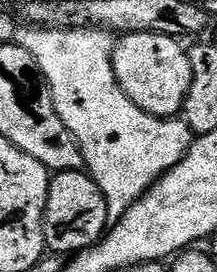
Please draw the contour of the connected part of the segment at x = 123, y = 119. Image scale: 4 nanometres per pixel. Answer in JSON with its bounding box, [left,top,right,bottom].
[16,25,194,220]

